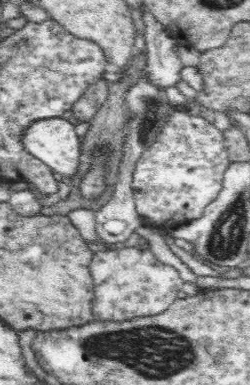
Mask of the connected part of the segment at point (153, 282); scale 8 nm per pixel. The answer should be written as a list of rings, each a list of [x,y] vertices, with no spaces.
[[[134,247],[94,252],[91,271],[96,293],[94,318],[98,320],[128,320],[154,316],[166,311],[178,298],[183,285],[176,269],[154,260],[152,253]]]

